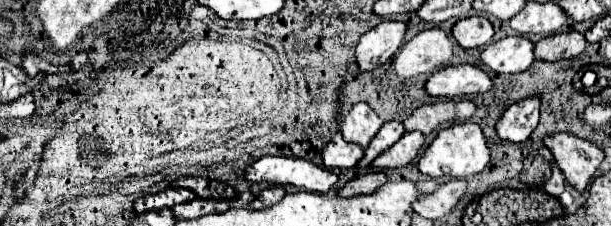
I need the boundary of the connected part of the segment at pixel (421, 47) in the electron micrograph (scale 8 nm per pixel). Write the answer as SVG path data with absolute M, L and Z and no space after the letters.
M425 29L401 47L393 65L397 75L431 75L435 69L451 63L453 45L441 29Z

